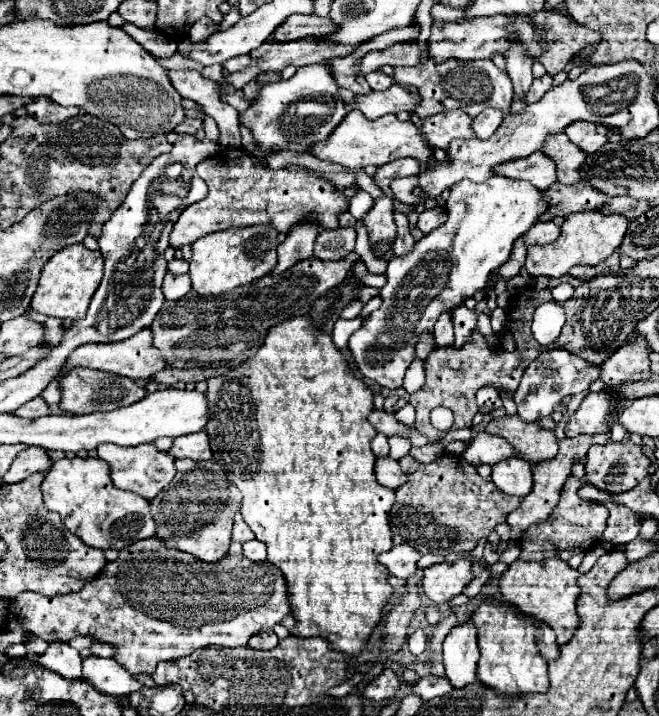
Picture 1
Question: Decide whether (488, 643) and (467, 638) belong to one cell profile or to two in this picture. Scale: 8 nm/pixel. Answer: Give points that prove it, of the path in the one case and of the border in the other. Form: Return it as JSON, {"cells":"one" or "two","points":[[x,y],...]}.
{"cells":"two","points":[[471,621],[475,625],[477,631],[477,644],[480,652],[480,658],[478,661],[477,668],[478,681]]}

